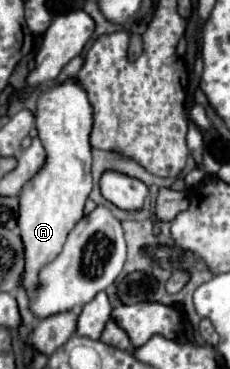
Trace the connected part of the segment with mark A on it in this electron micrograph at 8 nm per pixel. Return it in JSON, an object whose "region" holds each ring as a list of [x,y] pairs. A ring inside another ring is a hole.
{"region":[[[74,79],[56,85],[46,93],[40,93],[36,127],[48,157],[42,171],[24,185],[18,197],[18,229],[24,243],[24,273],[20,285],[28,293],[34,293],[40,287],[40,269],[62,251],[66,235],[84,215],[84,201],[92,191],[92,157],[88,141],[90,125],[92,109],[86,101],[86,91],[76,85]]]}

